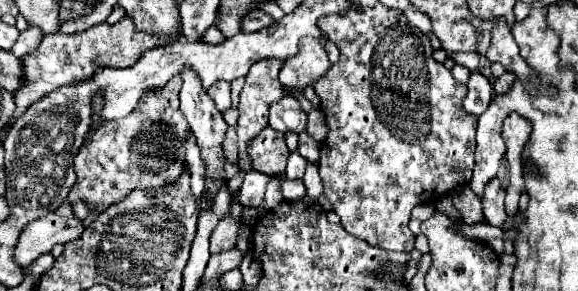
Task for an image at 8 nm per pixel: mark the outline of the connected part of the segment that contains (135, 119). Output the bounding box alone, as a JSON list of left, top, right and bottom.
[67,77,189,211]

